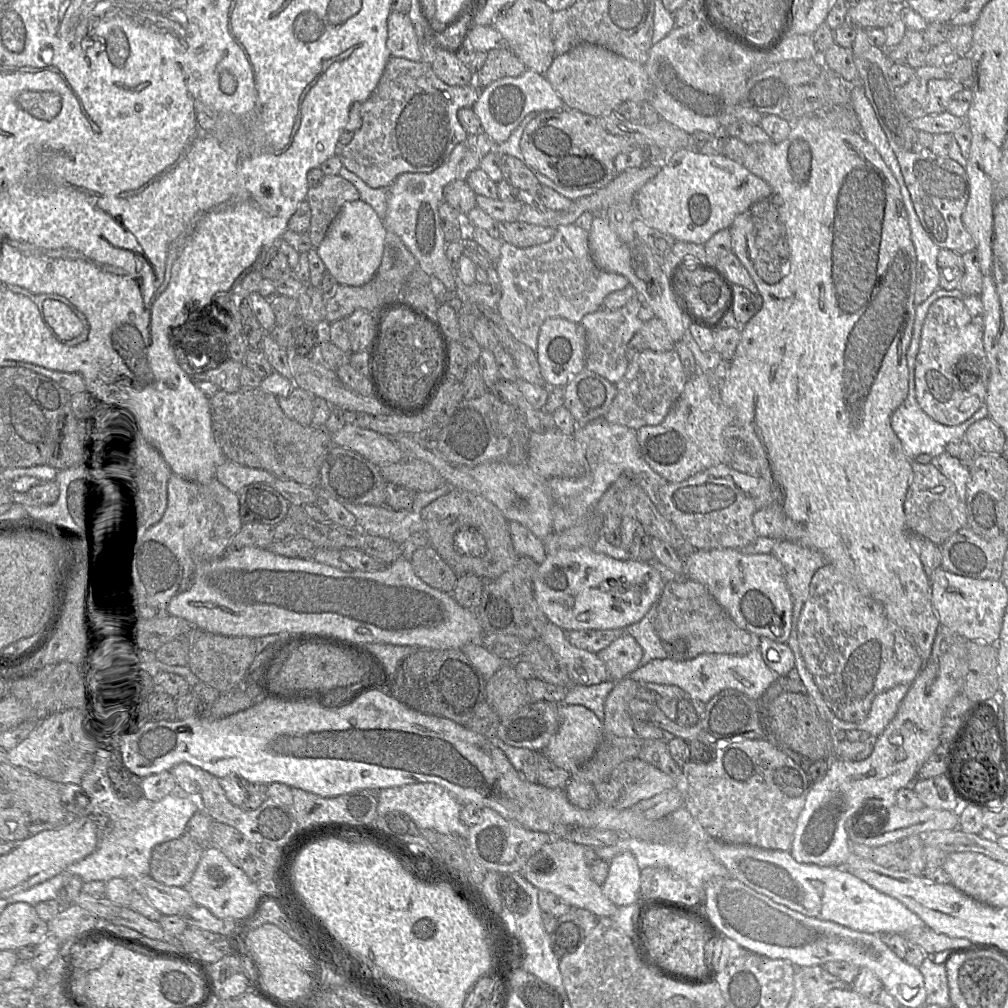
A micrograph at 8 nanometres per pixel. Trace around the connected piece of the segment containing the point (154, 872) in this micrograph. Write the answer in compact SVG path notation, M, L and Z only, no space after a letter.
M186 834L161 843L152 851L149 875L164 885L184 887L191 880L207 846Z

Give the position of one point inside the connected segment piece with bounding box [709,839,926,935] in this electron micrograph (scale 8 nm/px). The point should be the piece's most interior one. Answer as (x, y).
(832, 894)

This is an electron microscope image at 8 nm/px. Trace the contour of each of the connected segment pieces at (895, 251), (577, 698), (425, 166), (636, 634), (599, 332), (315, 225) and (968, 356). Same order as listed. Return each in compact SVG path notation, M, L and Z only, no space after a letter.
M804 115L791 123L790 133L785 140L779 143L754 143L746 147L743 165L765 180L773 190L770 198L773 202L771 214L776 219L778 230L777 239L774 240L774 235L769 234L768 242L782 254L787 263L787 273L777 283L768 284L758 275L755 267L747 269L762 297L762 306L745 325L740 325L741 339L731 360L729 373L721 382L720 399L734 411L735 423L745 433L747 452L757 461L759 476L768 482L773 495L772 504L753 515L757 534L796 542L820 551L826 563L847 573L865 594L882 605L887 618L911 639L924 664L932 652L941 624L931 602L929 576L908 540L904 501L913 478L911 461L914 460L907 457L891 427L893 412L908 394L907 351L916 313L917 255L911 239L908 213L892 170L861 132L849 132L826 125L816 115Z
M612 680L591 686L573 685L562 703L584 706L603 722L605 719L605 701L614 686L615 682Z
M391 56L379 83L361 104L362 125L353 139L340 147L343 166L372 188L388 188L403 173L430 173L444 164L454 148L469 136L458 119L458 111L472 108L482 90L474 85L452 86L434 73L431 64Z
M657 603L639 622L624 628L624 631L633 636L643 650L640 666L646 665L651 660L668 658L654 627L656 618Z
M639 295L616 310L599 309L585 315L580 324L586 338L585 369L605 378L612 384L618 383L627 371L629 361L626 347L633 336L639 332L643 322L638 317Z
M325 175L321 183L309 187L306 201L311 210L308 235L317 249L342 206L360 199L357 189L340 175Z
M941 297L929 308L915 364L915 391L920 408L933 420L956 426L984 403L990 366L983 347L983 327L975 324L958 297Z

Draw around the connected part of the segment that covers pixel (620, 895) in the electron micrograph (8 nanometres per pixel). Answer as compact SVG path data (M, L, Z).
M624 851L615 856L602 885L604 895L617 907L636 903L640 895L640 871L632 852Z

